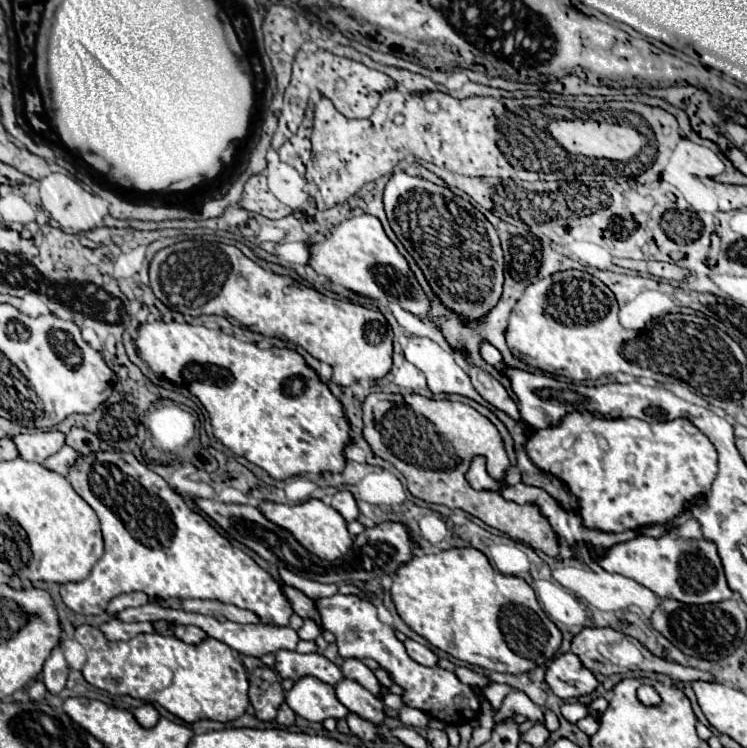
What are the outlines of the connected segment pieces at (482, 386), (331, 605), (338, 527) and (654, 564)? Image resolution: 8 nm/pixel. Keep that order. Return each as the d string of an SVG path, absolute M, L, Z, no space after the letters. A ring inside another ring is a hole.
M472 365L470 371L468 371L470 379L472 379L472 385L474 389L488 401L492 403L494 407L498 407L500 411L508 413L512 419L520 419L520 413L518 413L518 407L516 403L510 399L508 391L504 389L504 385L500 381L496 381L488 371Z
M338 593L330 599L318 599L316 605L318 605L320 617L322 617L322 627L336 635L340 655L344 659L348 659L348 657L354 657L354 659L370 657L370 659L374 659L382 669L388 671L392 681L402 687L404 705L420 709L426 715L440 719L448 725L462 725L462 723L468 723L468 721L478 717L480 701L478 701L476 693L472 691L472 687L460 683L452 671L446 671L440 667L424 667L424 665L416 663L414 659L410 659L402 641L396 639L394 629L384 625L378 619L376 607L370 601L364 601L364 599L354 597L354 595ZM348 629L356 629L358 637L354 641L346 643L346 631Z
M308 499L300 505L280 505L280 503L264 501L260 505L260 511L264 513L266 519L270 519L278 527L284 527L286 531L290 531L298 539L300 545L304 545L310 553L318 555L320 559L336 561L352 549L354 537L348 533L346 521L342 519L342 515L336 509L332 509L330 505L324 505L318 499Z
M676 529L652 539L638 535L636 539L616 543L604 555L592 555L592 547L588 543L576 543L576 547L570 547L572 555L580 561L594 561L608 573L620 573L628 575L628 579L636 579L636 583L648 587L656 597L666 599L672 597L686 605L706 605L706 603L720 603L730 599L730 587L724 579L724 571L720 565L720 559L714 551L714 547L706 545L706 549L700 547L704 541L684 541L676 537Z

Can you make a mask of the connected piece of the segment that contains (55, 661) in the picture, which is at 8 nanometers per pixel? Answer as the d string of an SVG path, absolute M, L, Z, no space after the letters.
M58 643L52 649L52 655L48 657L48 661L44 663L44 669L42 669L42 681L52 695L58 695L64 689L66 679L68 679L68 671L70 671L60 645L62 643Z

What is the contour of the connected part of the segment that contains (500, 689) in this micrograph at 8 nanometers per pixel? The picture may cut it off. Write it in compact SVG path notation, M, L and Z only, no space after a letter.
M490 681L484 689L484 695L486 695L486 699L492 703L492 707L498 711L500 709L500 705L502 705L502 701L504 701L504 697L510 693L510 687L508 685L496 685L494 681Z

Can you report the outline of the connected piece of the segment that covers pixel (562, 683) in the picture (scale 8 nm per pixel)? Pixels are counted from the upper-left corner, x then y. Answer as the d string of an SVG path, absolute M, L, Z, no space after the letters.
M564 653L550 663L546 671L546 683L554 695L564 701L584 697L598 687L592 671L588 671L574 653Z

